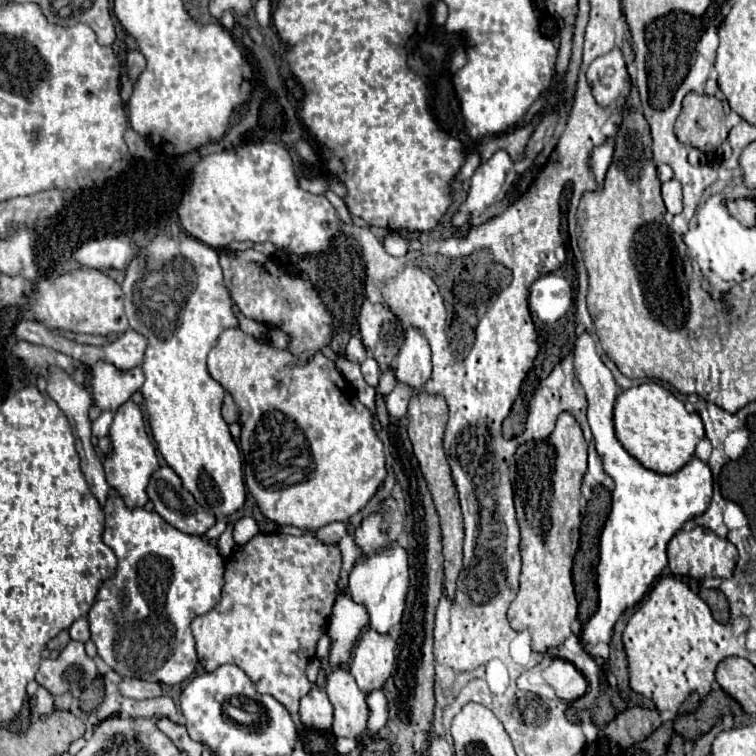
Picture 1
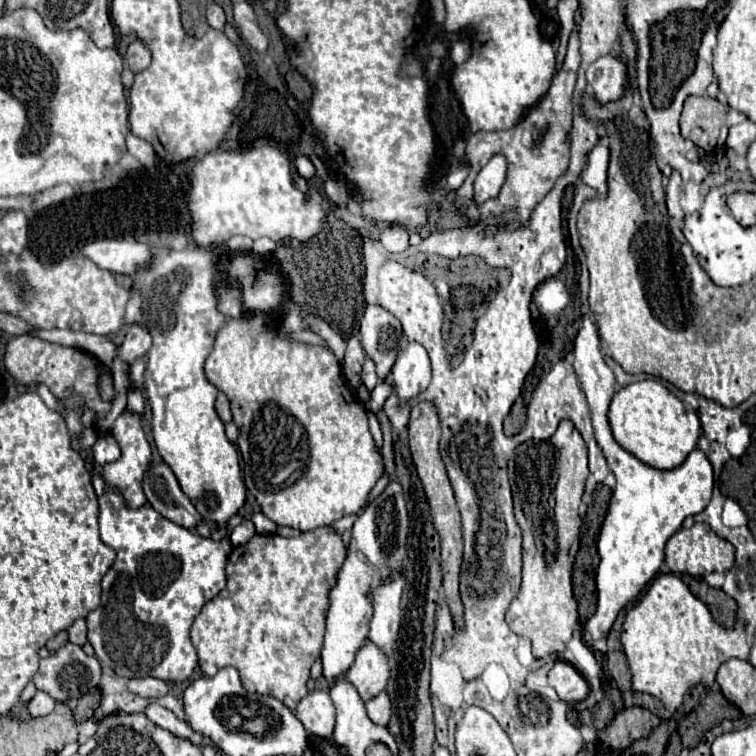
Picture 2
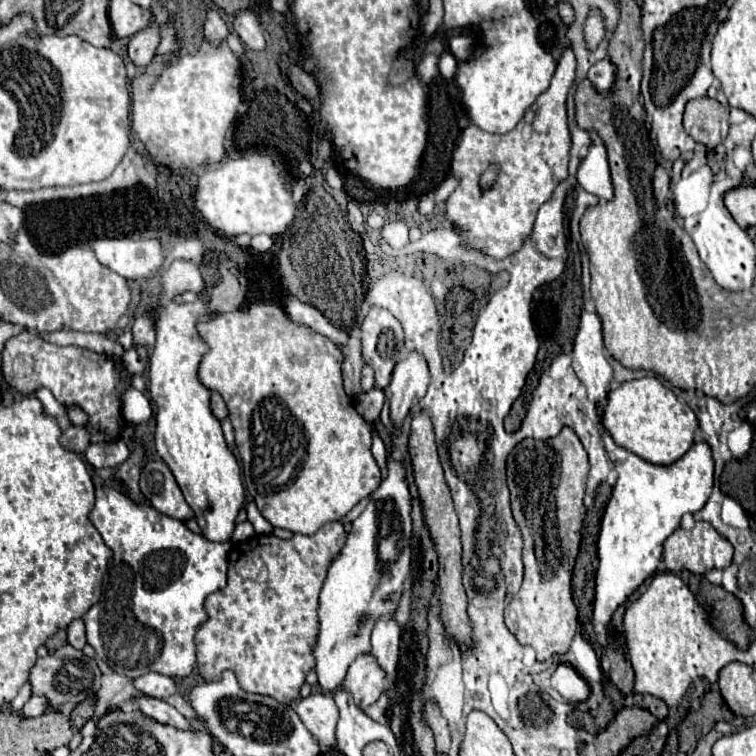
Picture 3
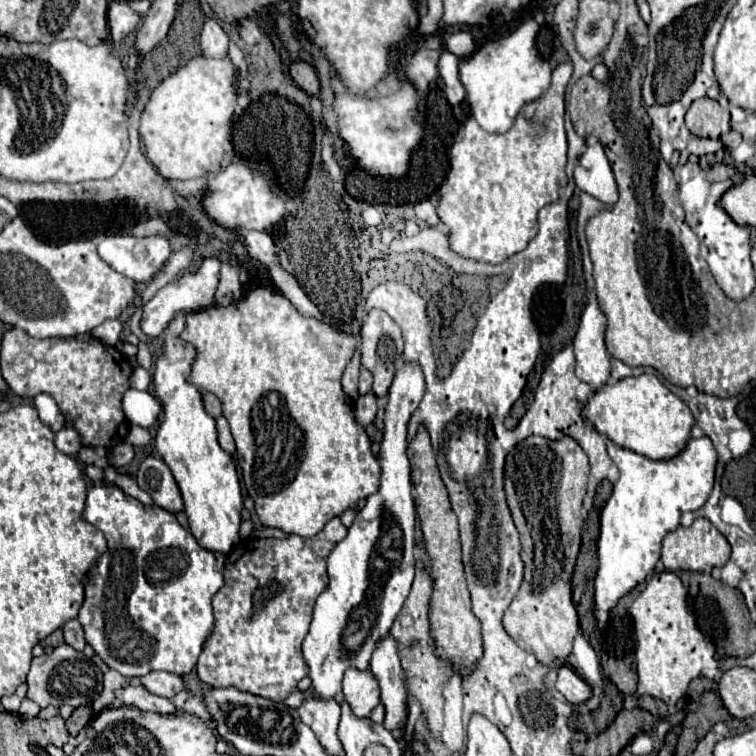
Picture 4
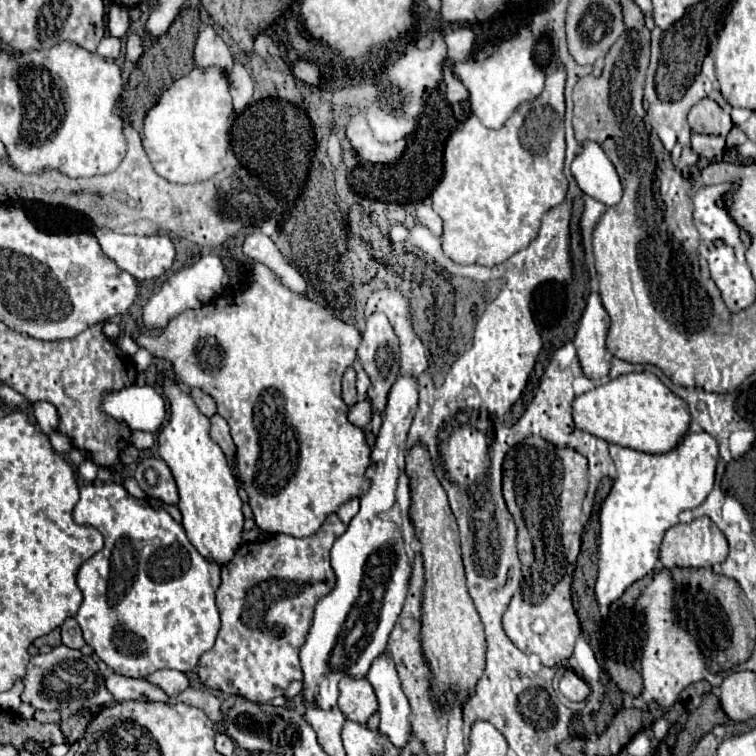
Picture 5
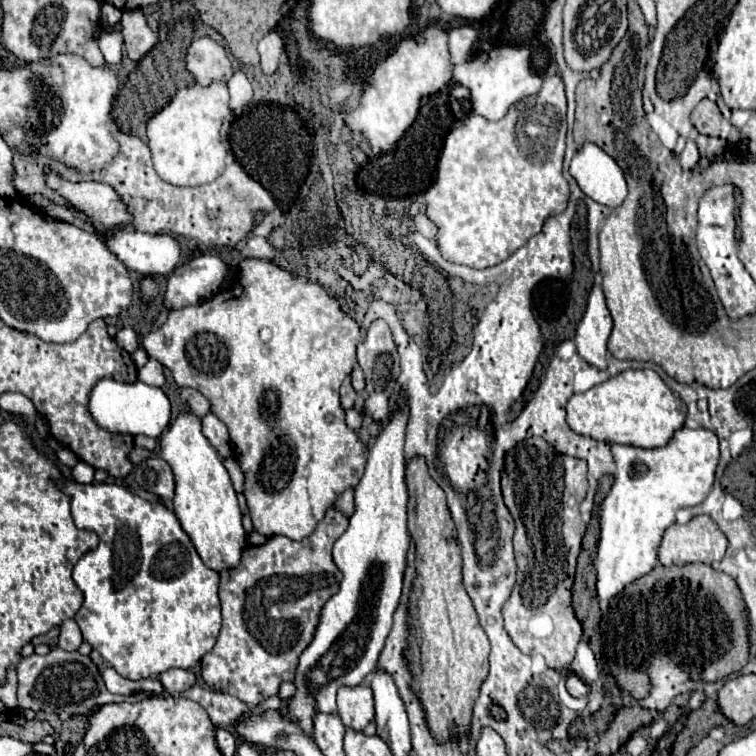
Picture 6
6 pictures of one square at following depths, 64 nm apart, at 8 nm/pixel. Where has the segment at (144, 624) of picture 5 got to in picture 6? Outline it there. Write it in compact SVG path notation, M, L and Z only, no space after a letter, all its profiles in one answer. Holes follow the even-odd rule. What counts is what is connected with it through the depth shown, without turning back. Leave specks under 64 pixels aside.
M64 480L62 490L72 496L72 518L74 518L74 524L78 528L84 528L84 530L94 530L100 536L100 546L96 550L88 552L88 554L84 554L80 558L80 562L76 564L76 568L74 568L74 582L76 582L76 586L84 594L84 604L82 604L82 608L78 610L78 614L74 618L76 618L80 630L82 630L84 640L94 650L100 652L100 656L104 658L106 664L110 664L118 674L122 674L124 678L130 678L130 680L154 678L160 672L166 672L170 668L184 668L184 670L194 668L200 662L200 658L214 648L216 638L218 638L218 632L220 632L218 572L204 566L204 562L200 560L200 556L198 556L194 544L190 542L188 534L182 530L176 514L172 510L168 510L166 506L162 506L162 504L152 504L148 500L142 500L140 496L132 494L130 490L126 490L122 484L104 484L104 482L102 484L100 482L94 482L94 484L78 484L74 480Z

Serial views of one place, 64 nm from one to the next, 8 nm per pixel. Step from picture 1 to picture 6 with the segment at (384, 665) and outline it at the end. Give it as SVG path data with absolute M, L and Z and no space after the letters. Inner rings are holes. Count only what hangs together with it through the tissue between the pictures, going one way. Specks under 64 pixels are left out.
M368 684L340 686L338 688L338 714L346 728L364 730L364 726L374 718L372 688Z

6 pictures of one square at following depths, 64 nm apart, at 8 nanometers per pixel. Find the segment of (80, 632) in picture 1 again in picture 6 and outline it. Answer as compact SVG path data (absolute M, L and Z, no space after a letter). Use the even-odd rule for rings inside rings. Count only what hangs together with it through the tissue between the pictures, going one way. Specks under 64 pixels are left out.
M66 620L62 626L60 626L60 642L58 642L58 648L62 650L78 650L82 644L82 634L80 634L80 628L76 624L76 620Z

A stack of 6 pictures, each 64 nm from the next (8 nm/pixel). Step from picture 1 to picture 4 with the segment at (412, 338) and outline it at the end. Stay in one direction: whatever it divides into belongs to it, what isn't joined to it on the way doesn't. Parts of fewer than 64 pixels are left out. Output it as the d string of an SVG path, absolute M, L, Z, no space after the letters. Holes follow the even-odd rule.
M404 364L386 398L384 438L380 448L380 488L366 498L366 506L356 514L348 536L328 558L328 586L318 596L310 632L302 644L310 666L316 696L336 698L342 692L346 668L368 668L376 640L388 634L414 580L414 524L410 462L406 456L406 426L424 396L424 374L420 364Z

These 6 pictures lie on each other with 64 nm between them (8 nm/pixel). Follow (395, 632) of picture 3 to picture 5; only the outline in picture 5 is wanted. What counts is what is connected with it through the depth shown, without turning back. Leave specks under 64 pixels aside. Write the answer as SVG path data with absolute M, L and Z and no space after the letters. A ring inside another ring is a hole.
M382 652L370 666L366 676L378 696L378 714L380 714L380 732L386 734L394 746L404 748L408 744L408 698L402 692L402 684L394 666L394 660L388 652Z

